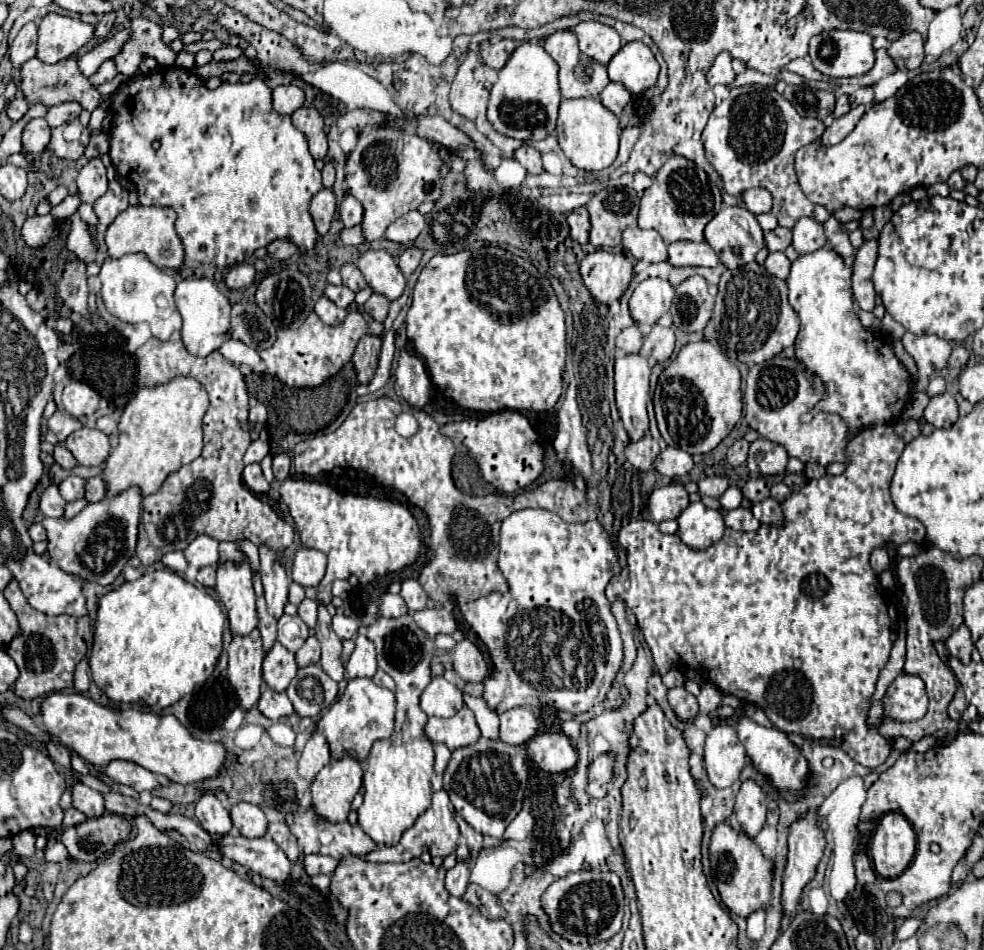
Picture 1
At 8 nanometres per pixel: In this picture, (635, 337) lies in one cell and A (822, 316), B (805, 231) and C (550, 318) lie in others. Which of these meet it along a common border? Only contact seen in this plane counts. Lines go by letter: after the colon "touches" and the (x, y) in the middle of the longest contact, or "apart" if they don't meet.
A: apart
B: apart
C: apart

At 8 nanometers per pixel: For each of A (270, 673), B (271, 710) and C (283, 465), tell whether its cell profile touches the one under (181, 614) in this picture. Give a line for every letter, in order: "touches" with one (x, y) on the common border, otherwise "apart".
A: apart
B: apart
C: apart

